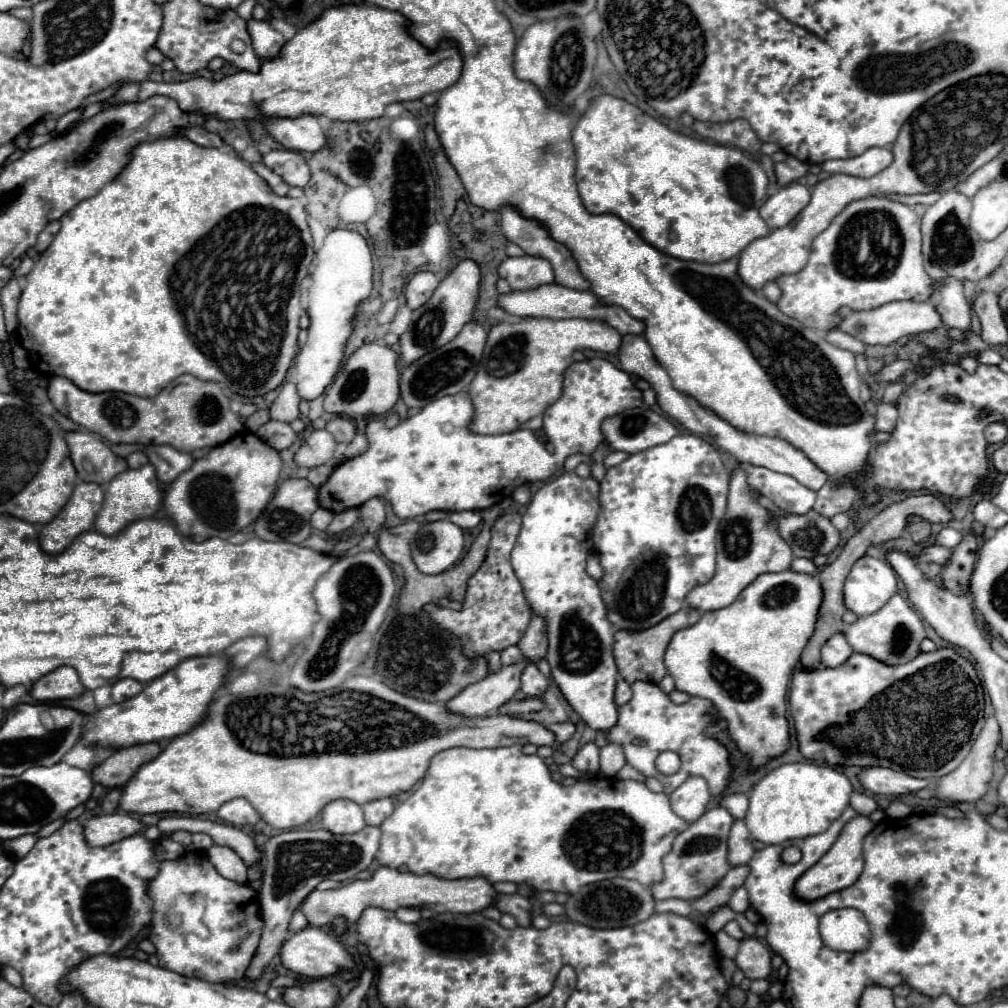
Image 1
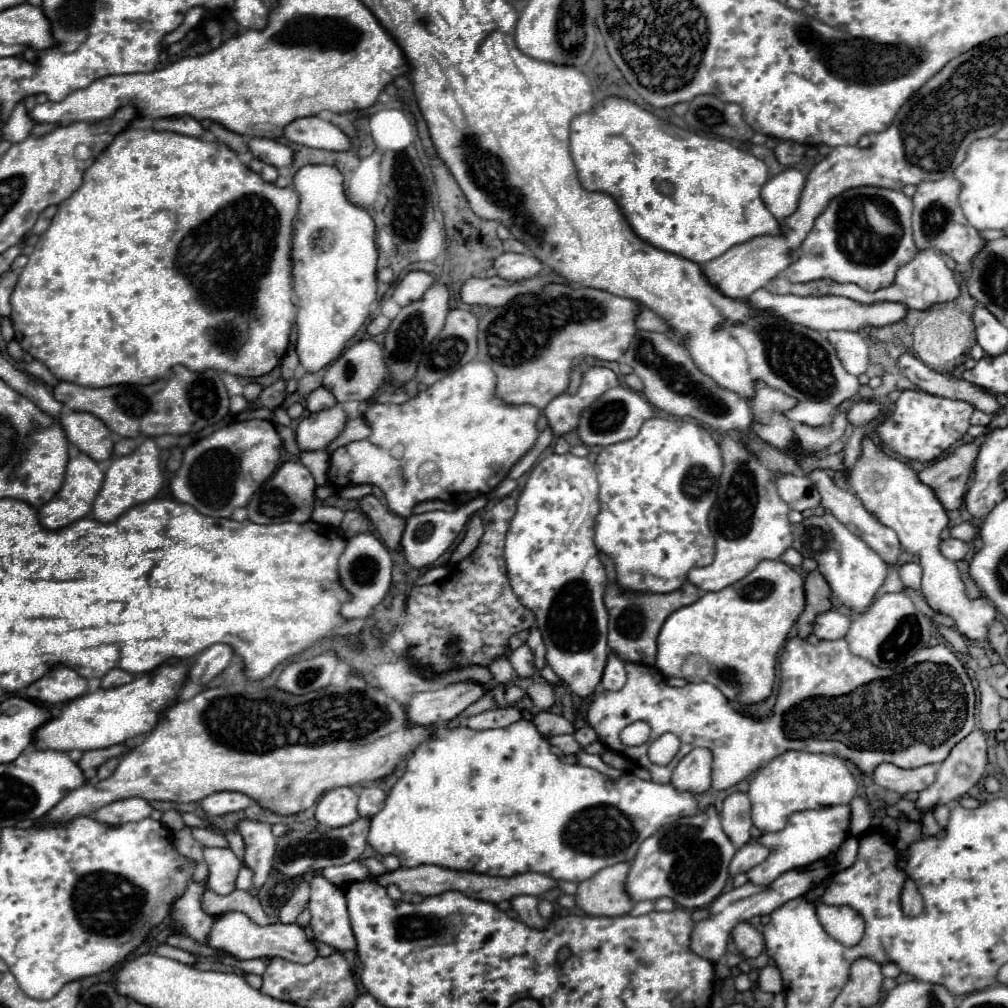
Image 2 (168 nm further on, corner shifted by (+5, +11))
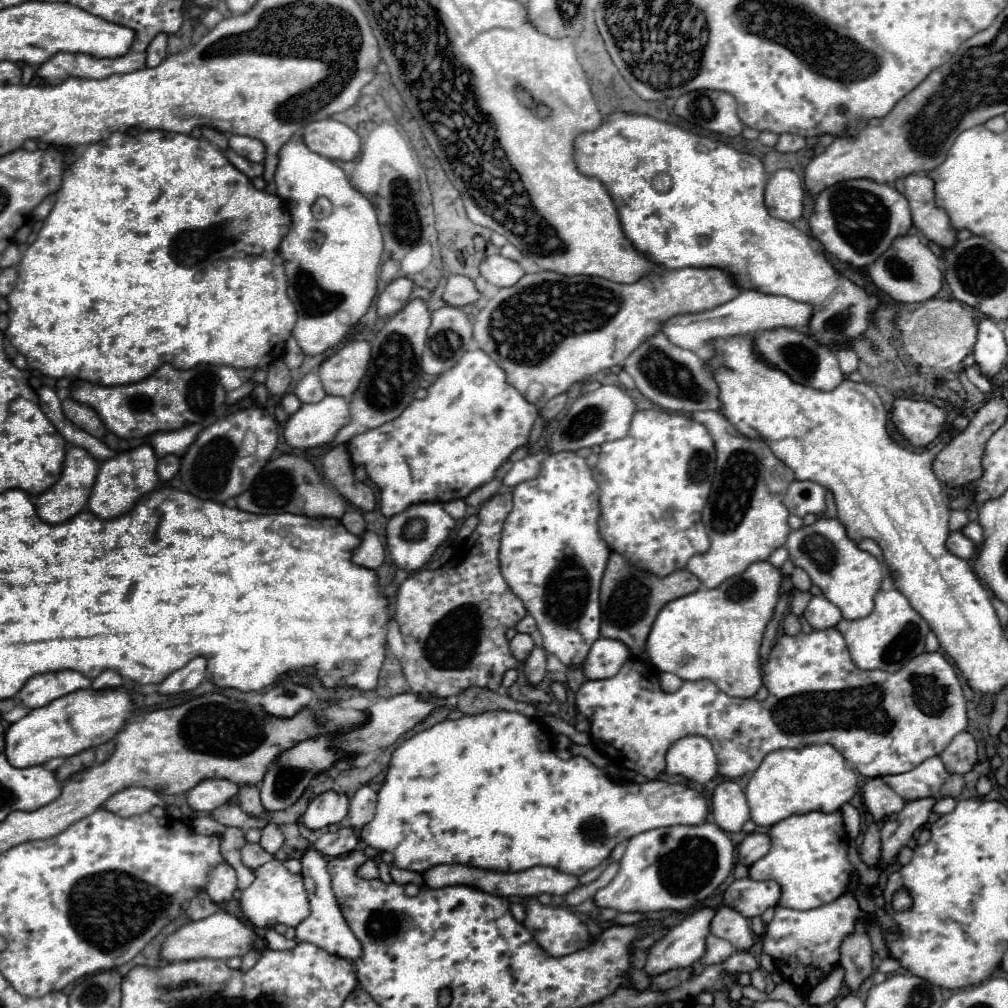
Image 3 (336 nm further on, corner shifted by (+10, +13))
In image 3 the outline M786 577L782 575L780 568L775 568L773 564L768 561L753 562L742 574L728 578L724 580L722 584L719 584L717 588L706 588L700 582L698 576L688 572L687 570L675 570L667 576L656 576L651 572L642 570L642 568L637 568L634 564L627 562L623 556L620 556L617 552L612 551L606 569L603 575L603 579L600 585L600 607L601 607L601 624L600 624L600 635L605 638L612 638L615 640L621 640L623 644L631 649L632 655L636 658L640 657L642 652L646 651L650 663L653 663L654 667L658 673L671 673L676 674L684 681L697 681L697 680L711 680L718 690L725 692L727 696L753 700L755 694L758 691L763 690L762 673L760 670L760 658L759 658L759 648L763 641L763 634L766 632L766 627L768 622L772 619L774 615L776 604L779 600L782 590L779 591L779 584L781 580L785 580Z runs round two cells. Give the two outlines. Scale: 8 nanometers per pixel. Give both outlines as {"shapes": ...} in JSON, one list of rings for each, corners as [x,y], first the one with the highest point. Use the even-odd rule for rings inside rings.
{"shapes":[[[[612,551],[600,585],[601,624],[600,635],[621,640],[631,649],[632,655],[640,657],[646,651],[647,637],[653,622],[671,600],[687,596],[703,587],[698,576],[687,570],[675,570],[667,576],[656,576],[627,562],[623,556]]],[[[768,561],[753,562],[742,574],[724,580],[717,588],[703,586],[687,596],[671,600],[659,611],[647,637],[646,653],[650,663],[659,674],[676,674],[684,681],[711,680],[727,696],[752,701],[755,694],[763,690],[759,648],[782,594],[779,584],[785,578],[780,568]]]]}

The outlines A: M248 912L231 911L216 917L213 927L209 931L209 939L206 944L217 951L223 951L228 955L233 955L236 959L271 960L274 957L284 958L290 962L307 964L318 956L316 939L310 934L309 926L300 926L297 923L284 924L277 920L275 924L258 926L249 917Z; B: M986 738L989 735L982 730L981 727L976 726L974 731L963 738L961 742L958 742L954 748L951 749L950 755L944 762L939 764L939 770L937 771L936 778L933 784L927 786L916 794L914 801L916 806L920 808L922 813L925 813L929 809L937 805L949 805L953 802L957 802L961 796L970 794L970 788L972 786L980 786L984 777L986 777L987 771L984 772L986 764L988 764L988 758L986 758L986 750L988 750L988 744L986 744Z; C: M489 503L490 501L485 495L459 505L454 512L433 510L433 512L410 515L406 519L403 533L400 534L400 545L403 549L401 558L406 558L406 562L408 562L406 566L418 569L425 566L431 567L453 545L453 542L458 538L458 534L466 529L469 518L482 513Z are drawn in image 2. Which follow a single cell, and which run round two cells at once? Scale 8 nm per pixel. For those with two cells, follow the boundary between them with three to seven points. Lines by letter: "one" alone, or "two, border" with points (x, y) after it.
A: one
B: one
C: one

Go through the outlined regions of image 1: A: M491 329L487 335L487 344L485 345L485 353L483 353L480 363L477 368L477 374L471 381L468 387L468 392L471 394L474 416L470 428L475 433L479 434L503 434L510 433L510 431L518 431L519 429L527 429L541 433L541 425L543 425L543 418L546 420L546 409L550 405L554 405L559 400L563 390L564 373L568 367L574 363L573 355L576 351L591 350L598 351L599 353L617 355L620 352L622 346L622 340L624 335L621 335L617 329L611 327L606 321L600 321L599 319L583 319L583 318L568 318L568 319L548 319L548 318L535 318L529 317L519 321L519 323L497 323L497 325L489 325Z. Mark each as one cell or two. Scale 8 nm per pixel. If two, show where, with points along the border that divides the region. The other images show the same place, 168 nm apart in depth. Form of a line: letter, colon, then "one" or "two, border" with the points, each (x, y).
A: one

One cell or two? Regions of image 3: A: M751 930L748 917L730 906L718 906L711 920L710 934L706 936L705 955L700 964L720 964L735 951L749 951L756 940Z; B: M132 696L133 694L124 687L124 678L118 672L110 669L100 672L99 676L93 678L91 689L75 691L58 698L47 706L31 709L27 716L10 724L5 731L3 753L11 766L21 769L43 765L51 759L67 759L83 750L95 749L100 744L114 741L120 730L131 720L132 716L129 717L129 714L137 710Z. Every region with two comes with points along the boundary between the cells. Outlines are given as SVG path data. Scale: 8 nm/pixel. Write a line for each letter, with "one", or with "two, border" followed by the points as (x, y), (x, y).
A: two, border (710, 933), (726, 939), (736, 950)
B: two, border (123, 687), (102, 690), (91, 689)

